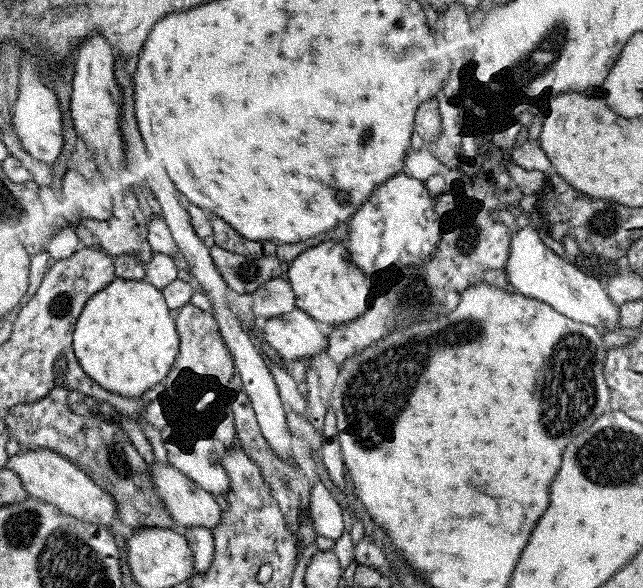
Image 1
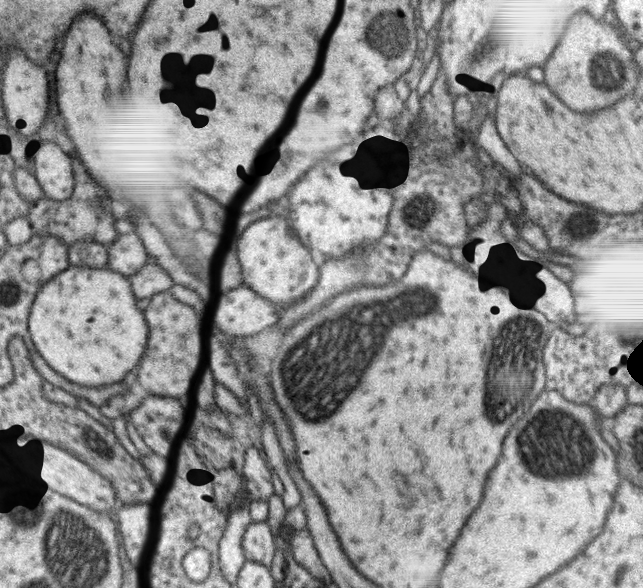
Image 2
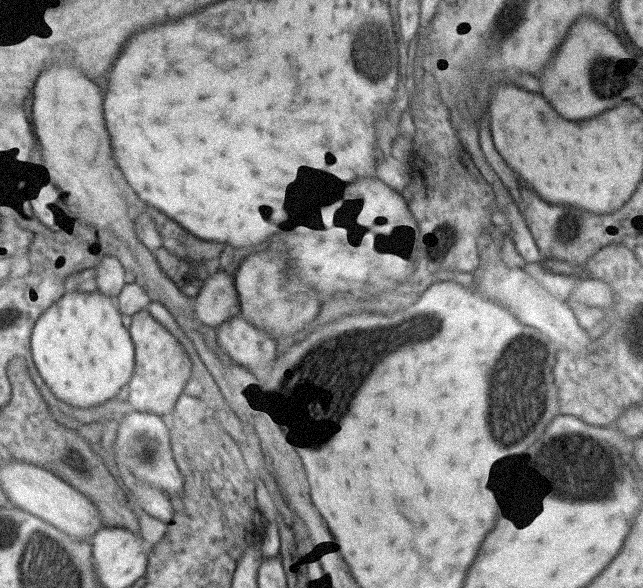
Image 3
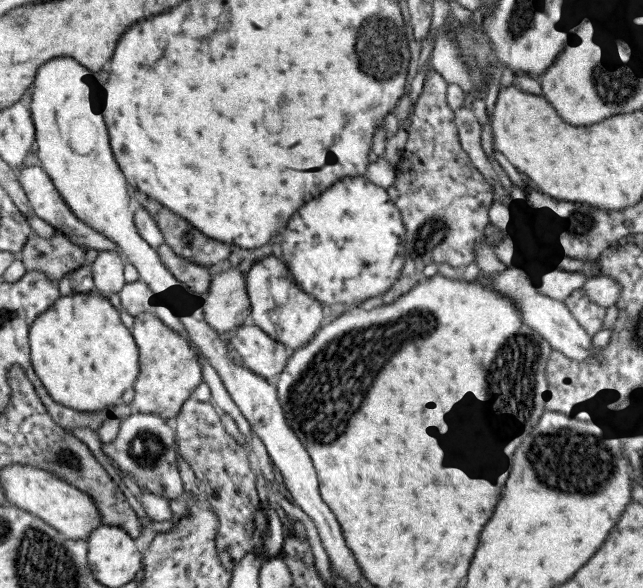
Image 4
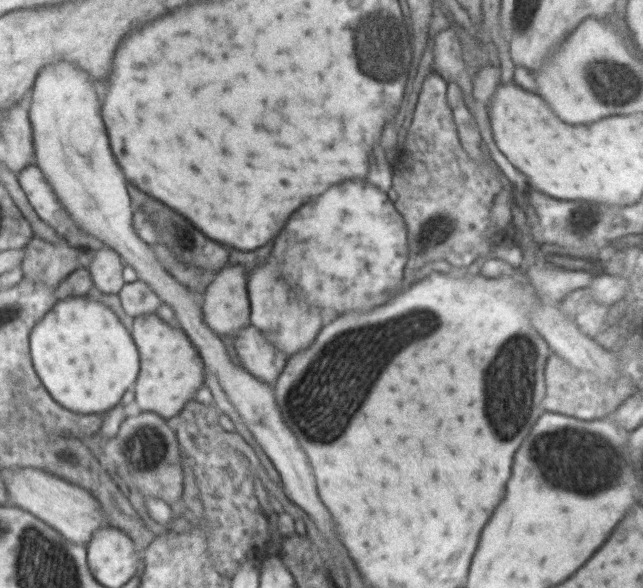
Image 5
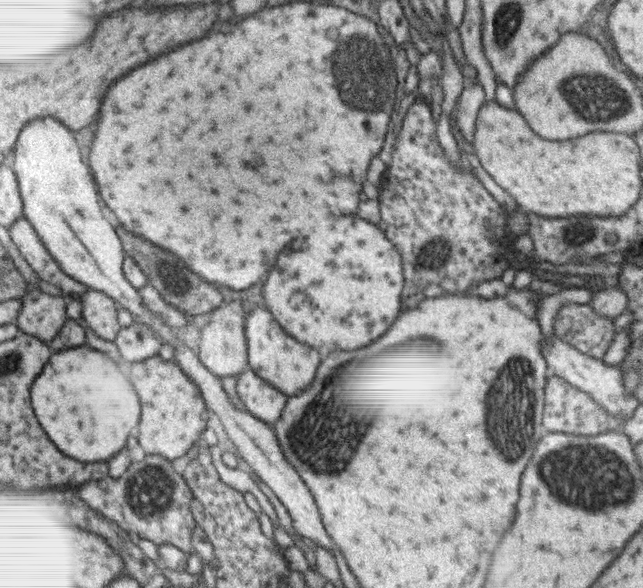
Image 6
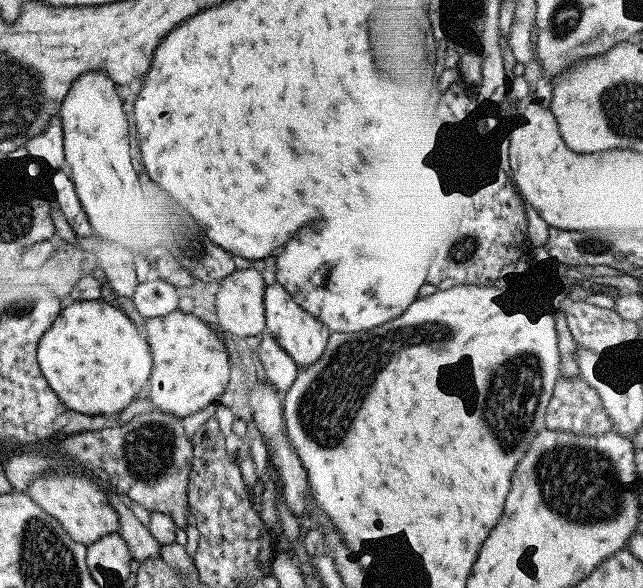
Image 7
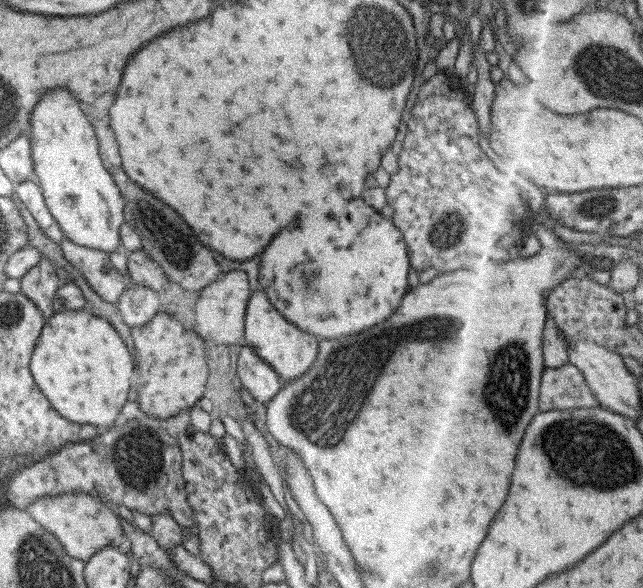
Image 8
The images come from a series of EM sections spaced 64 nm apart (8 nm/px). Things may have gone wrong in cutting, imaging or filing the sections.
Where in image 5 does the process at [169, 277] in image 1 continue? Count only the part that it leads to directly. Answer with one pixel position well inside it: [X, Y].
[105, 267]

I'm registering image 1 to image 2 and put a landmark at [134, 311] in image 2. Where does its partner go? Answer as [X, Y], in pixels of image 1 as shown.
[167, 322]

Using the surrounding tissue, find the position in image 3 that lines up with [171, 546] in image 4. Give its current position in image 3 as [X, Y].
[175, 548]

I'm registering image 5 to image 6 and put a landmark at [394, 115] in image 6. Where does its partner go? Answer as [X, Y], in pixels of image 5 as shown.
[410, 87]

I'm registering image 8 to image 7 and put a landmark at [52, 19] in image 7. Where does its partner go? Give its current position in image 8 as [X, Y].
[10, 29]

